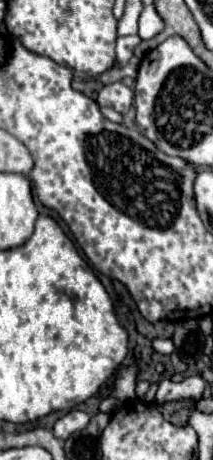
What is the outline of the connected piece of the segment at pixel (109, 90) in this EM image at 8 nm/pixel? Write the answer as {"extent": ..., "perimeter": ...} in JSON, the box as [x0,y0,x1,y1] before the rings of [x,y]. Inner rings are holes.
{"extent":[97,82,133,114],"perimeter":[[[123,82],[107,84],[107,86],[101,88],[101,92],[97,96],[97,104],[101,108],[109,106],[109,108],[115,108],[117,112],[125,114],[133,104],[133,90],[127,88]]]}

